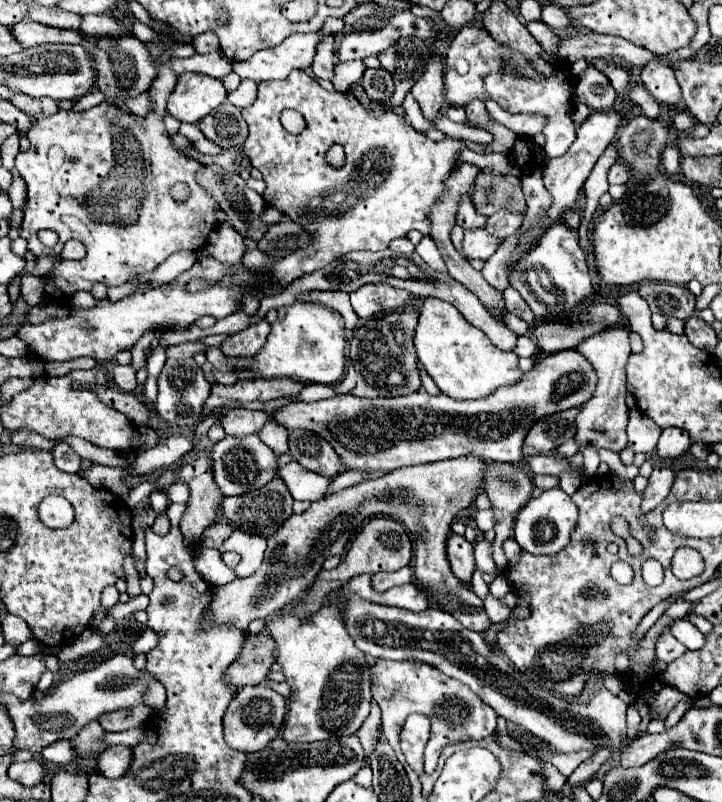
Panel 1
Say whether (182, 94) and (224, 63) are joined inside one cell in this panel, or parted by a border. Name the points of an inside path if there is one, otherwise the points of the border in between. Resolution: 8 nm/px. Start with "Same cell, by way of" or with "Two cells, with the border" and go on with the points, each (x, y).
Two cells, with the border (178, 76), (183, 75), (183, 73), (193, 72), (208, 75), (214, 77), (215, 79), (222, 80)

